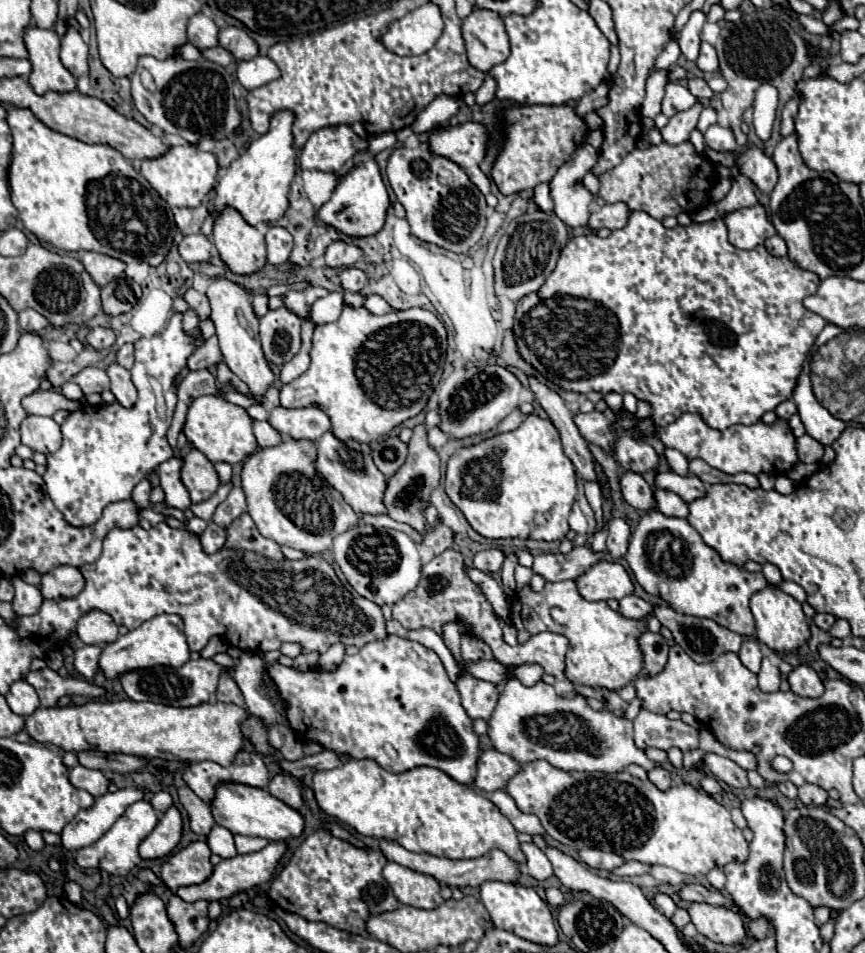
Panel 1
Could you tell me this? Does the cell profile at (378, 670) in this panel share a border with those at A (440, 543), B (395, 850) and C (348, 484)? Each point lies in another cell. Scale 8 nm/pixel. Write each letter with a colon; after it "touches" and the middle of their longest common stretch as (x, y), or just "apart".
A: apart
B: apart
C: apart

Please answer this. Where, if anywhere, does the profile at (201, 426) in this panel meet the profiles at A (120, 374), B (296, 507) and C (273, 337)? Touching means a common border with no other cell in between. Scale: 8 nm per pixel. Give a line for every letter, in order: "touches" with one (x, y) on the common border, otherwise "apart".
A: apart
B: touches (250, 454)
C: apart

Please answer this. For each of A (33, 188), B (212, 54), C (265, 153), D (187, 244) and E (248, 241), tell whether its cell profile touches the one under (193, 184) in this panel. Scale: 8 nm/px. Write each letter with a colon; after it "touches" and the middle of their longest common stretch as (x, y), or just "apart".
A: touches (154, 188)
B: apart
C: touches (216, 182)
D: apart
E: apart

